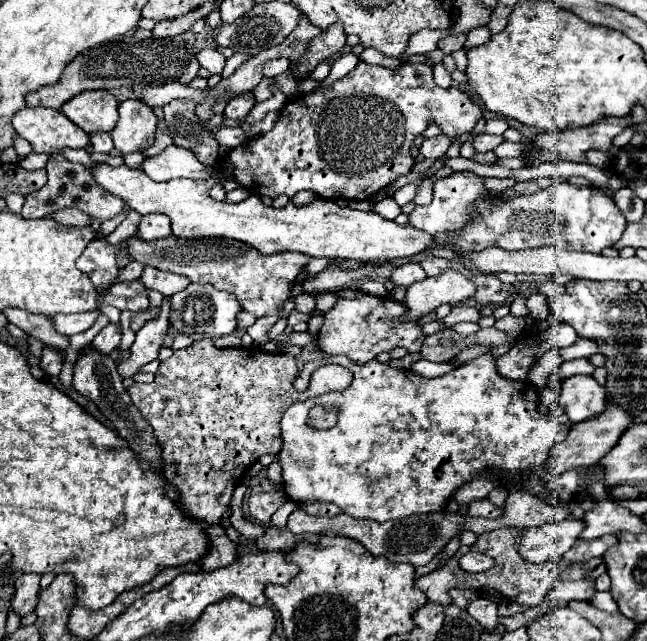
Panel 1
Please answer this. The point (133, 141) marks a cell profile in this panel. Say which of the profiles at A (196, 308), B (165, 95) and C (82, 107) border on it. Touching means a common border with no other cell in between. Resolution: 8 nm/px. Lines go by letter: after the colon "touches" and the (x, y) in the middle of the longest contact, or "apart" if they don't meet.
A: apart
B: touches (146, 104)
C: touches (118, 117)

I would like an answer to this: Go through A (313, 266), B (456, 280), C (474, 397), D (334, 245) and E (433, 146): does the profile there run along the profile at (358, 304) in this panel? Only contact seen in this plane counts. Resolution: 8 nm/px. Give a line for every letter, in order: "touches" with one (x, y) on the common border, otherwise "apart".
A: apart
B: touches (403, 313)
C: touches (350, 359)
D: apart
E: apart

